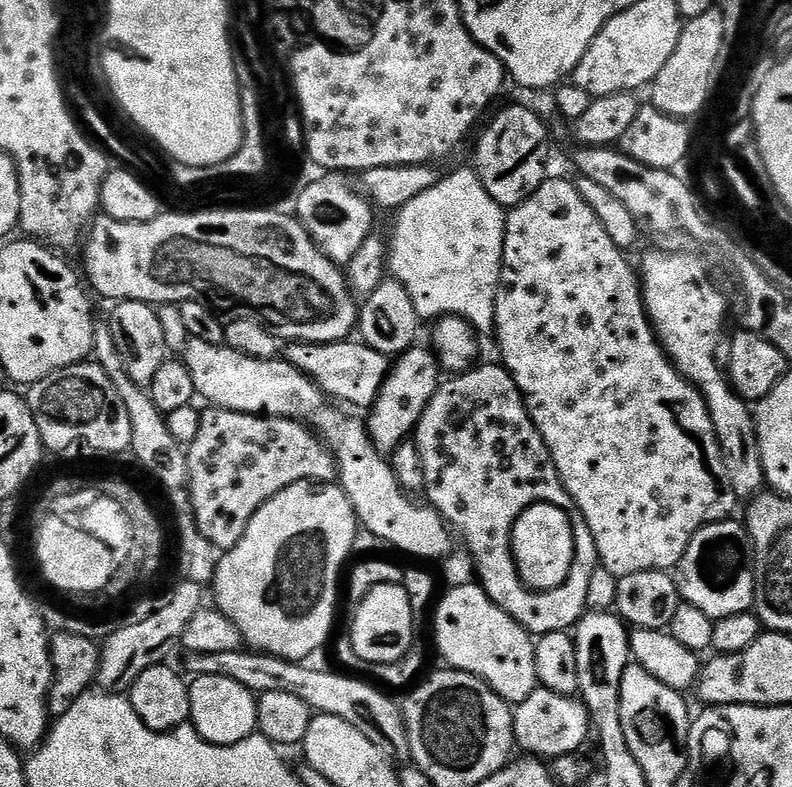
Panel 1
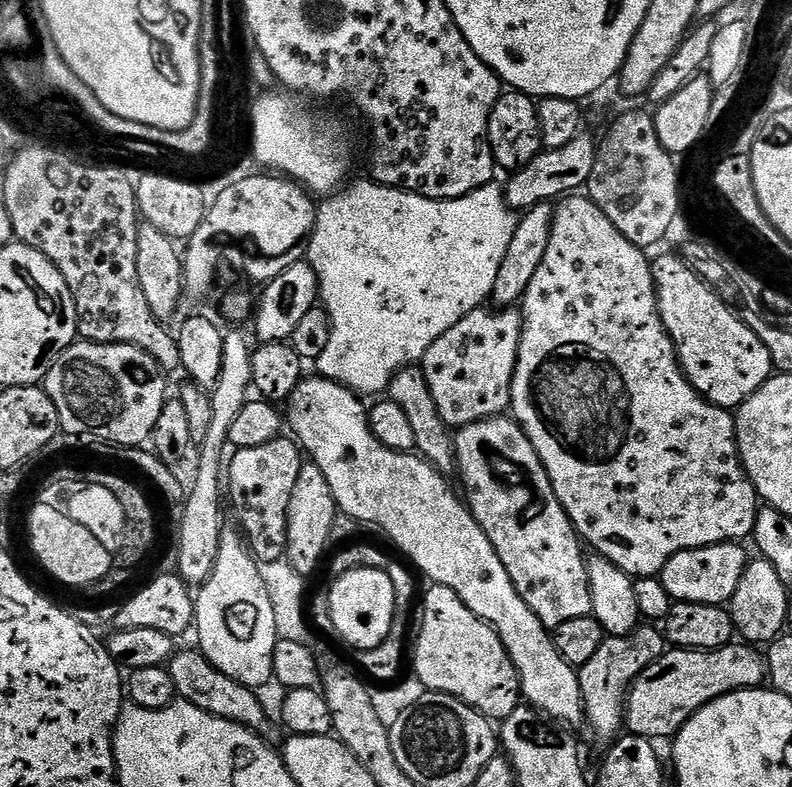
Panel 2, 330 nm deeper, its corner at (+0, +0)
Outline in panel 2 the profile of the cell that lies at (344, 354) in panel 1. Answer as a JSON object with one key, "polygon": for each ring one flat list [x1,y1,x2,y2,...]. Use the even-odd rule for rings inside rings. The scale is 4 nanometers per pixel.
{"polygon":[[484,306,475,308,458,326,450,326,450,330,426,350,422,361,434,406,452,430,479,420,503,417,512,403,512,378,520,345,520,313,515,307,492,312,486,309]]}

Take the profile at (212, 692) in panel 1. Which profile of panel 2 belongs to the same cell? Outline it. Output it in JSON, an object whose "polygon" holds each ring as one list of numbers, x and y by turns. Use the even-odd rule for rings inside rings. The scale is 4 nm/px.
{"polygon":[[225,526,220,531,218,558,214,562,208,579,199,585,194,596,194,633,200,639,199,651,222,674,242,682,247,688,258,688,267,680,273,679,272,663,274,662,274,646,278,639,275,622,274,606,271,605,270,595,259,573,260,564,252,555,247,543,231,527]]}

